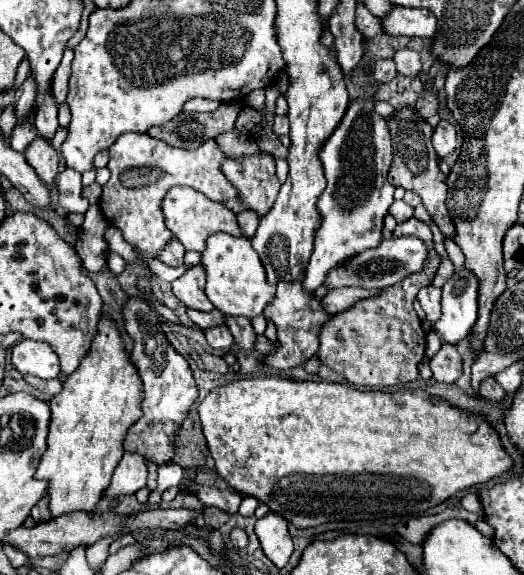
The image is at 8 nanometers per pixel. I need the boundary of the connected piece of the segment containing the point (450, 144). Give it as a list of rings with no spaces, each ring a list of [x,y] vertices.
[[[440,121],[436,127],[434,127],[434,133],[432,133],[432,145],[438,153],[438,157],[446,157],[454,151],[456,147],[456,129],[450,121]]]

